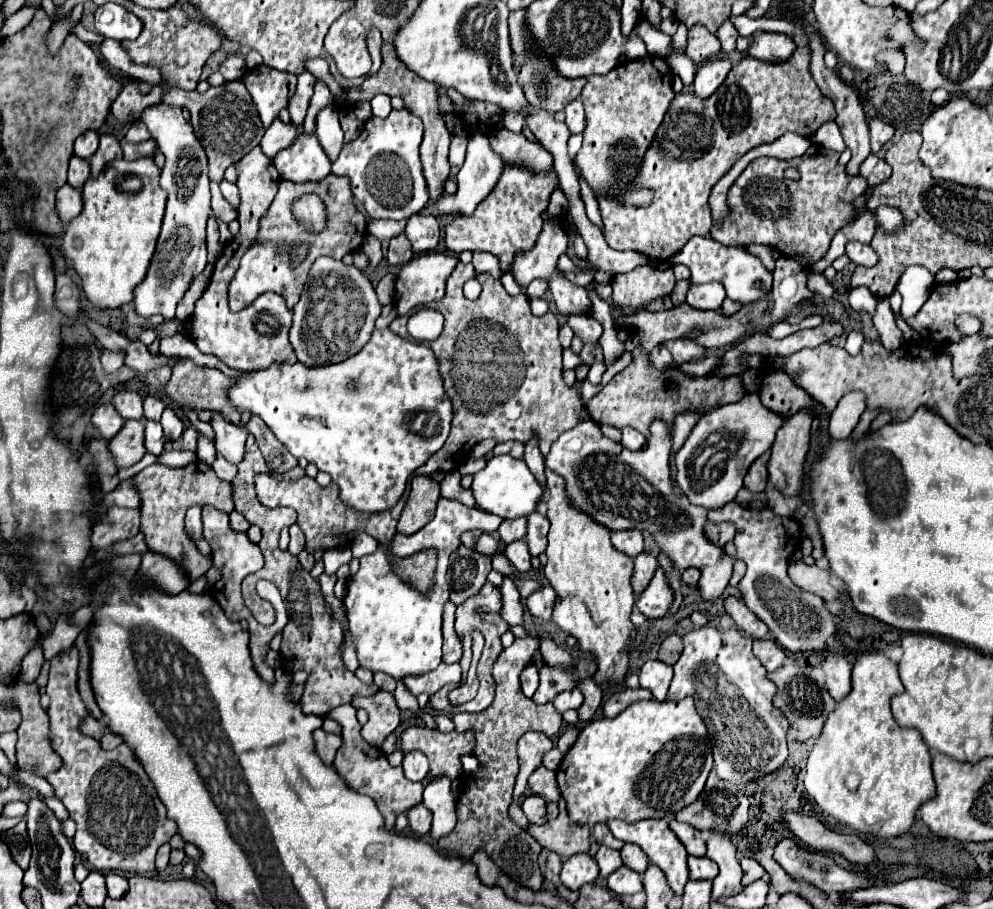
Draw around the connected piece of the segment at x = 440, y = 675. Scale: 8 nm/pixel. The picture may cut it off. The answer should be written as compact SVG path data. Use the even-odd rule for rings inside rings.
M442 663L438 665L438 669L426 673L426 677L406 677L404 685L408 687L408 691L412 695L420 695L420 693L436 693L442 685L446 683L460 683L460 665L454 663L454 665L448 665L448 663Z

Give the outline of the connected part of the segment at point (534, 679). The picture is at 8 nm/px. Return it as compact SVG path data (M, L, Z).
M536 665L528 666L520 676L521 681L521 690L523 694L528 697L532 698L536 689L539 685L539 674L538 668Z

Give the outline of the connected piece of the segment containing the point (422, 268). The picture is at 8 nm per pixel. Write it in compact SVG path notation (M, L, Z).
M424 253L412 257L398 277L394 287L394 303L400 315L406 315L416 305L426 305L444 297L446 279L458 263L456 255Z

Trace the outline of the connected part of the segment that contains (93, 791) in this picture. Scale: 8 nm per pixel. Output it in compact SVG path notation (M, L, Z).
M76 647L50 661L50 679L46 685L46 693L50 695L48 739L52 749L62 757L62 767L44 779L52 785L54 797L68 809L70 819L76 821L78 829L72 839L74 849L86 853L88 863L94 869L150 875L154 873L156 851L176 833L176 823L166 817L166 807L160 803L152 781L128 745L104 751L96 739L78 731L88 709L76 687L76 669Z

